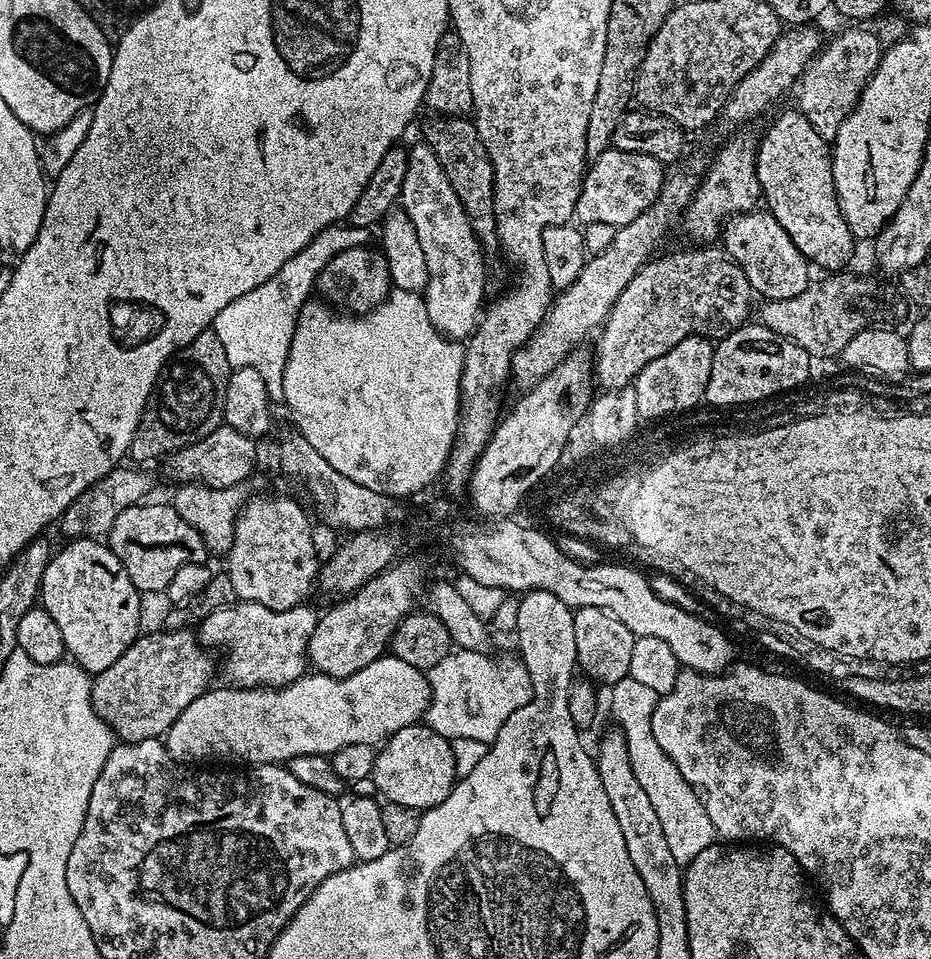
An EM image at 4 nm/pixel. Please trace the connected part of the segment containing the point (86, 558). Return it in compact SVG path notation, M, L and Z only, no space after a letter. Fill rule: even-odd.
M76 538L66 544L52 561L45 563L38 600L58 625L65 653L85 672L95 674L118 662L141 635L142 594L107 543L96 538Z

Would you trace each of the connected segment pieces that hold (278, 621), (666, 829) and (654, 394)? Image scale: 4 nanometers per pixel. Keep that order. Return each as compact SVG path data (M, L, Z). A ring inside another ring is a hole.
M237 602L228 608L214 610L199 621L198 639L201 645L207 646L209 649L221 648L224 651L224 676L228 679L225 681L229 685L238 688L286 686L291 680L299 680L305 675L308 643L317 619L317 613L312 613L308 606L288 608L284 612L279 612L270 610L261 604Z
M630 675L619 680L617 684L611 685L612 692L612 716L617 720L619 731L624 733L626 746L630 754L630 766L634 766L634 778L642 782L642 790L646 790L646 795L650 798L650 803L654 805L655 812L658 813L658 822L662 822L662 834L666 834L666 843L670 846L670 854L682 866L688 865L702 850L709 848L717 839L716 827L712 825L710 814L706 812L706 806L701 793L693 788L692 784L680 773L678 766L658 746L658 742L652 733L652 707L656 705L658 699L657 689L646 686L645 683L636 682Z
M693 334L682 338L676 346L670 346L666 354L647 364L634 381L638 416L645 421L656 420L659 416L668 416L671 412L680 412L701 403L710 378L713 347L713 341L707 335Z

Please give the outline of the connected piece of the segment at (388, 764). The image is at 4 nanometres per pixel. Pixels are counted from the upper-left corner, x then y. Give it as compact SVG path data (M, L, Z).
M427 723L402 726L379 745L371 772L377 793L387 803L427 810L438 806L452 792L458 777L454 768L451 740L438 734Z

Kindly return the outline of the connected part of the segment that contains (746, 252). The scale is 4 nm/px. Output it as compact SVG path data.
M767 210L741 212L729 219L722 228L722 247L742 266L753 293L764 300L789 300L810 287L810 265L786 230Z

